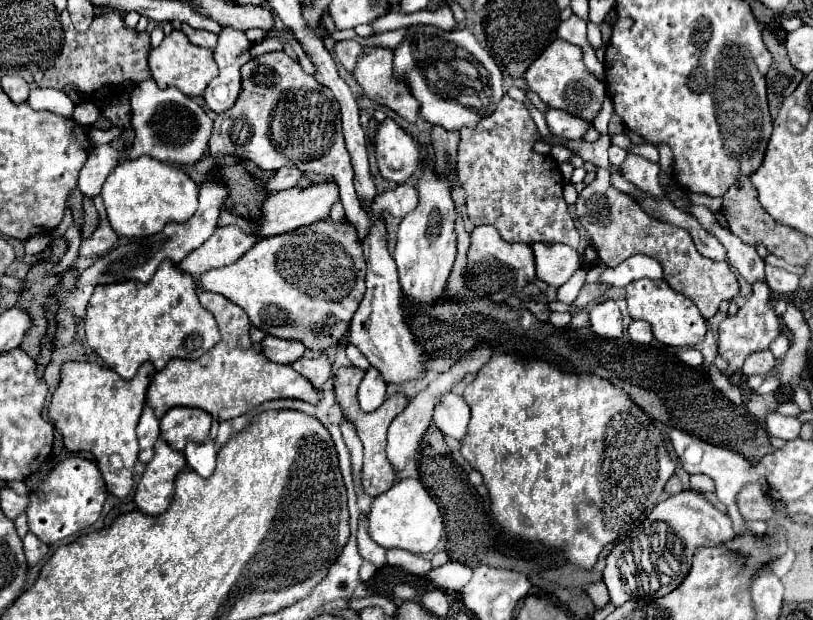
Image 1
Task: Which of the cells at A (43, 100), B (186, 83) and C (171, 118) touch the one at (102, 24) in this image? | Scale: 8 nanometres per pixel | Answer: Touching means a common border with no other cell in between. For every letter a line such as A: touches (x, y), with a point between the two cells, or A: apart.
A: touches (51, 87)
B: touches (148, 64)
C: touches (140, 81)

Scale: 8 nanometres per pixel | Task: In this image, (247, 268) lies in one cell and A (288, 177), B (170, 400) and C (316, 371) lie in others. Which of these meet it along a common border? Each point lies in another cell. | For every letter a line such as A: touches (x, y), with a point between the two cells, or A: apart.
A: apart
B: touches (233, 303)
C: touches (316, 351)

